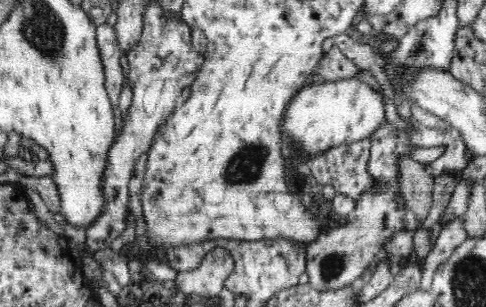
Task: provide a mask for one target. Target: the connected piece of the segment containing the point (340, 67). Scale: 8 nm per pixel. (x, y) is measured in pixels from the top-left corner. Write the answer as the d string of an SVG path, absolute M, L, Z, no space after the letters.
M334 46L316 65L311 81L338 81L338 79L357 79L360 69Z

